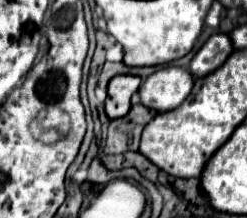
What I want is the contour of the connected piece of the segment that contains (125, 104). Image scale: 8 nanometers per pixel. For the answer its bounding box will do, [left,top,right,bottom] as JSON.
[105,75,141,119]

